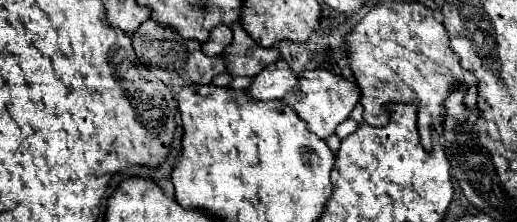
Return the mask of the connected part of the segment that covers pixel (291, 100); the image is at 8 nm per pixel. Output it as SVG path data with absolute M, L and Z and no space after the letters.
M317 68L317 70L307 70L299 74L299 88L293 94L287 94L283 102L287 102L299 116L301 120L307 122L307 128L317 134L321 140L325 140L327 136L335 134L335 128L349 118L351 110L355 108L355 104L359 102L361 94L359 88L353 80L341 78L339 74L333 74L325 68Z

